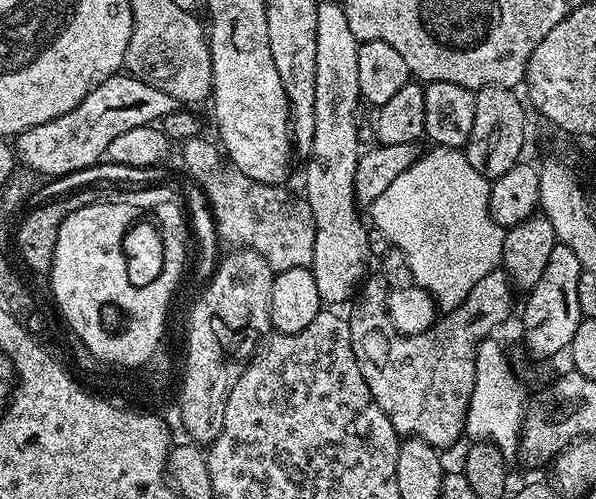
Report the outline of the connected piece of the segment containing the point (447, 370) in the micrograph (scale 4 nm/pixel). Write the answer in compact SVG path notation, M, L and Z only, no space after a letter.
M495 269L480 279L480 283L474 286L459 308L449 310L425 332L408 337L398 333L391 322L387 311L390 288L385 277L380 273L375 273L374 276L371 274L362 283L353 300L352 313L348 315L349 338L352 339L353 354L364 375L364 383L368 383L368 391L372 391L376 403L388 415L392 427L399 435L403 438L419 437L439 451L446 451L458 436L463 436L476 379L479 346L513 311L514 293L516 294L515 286L505 270Z

